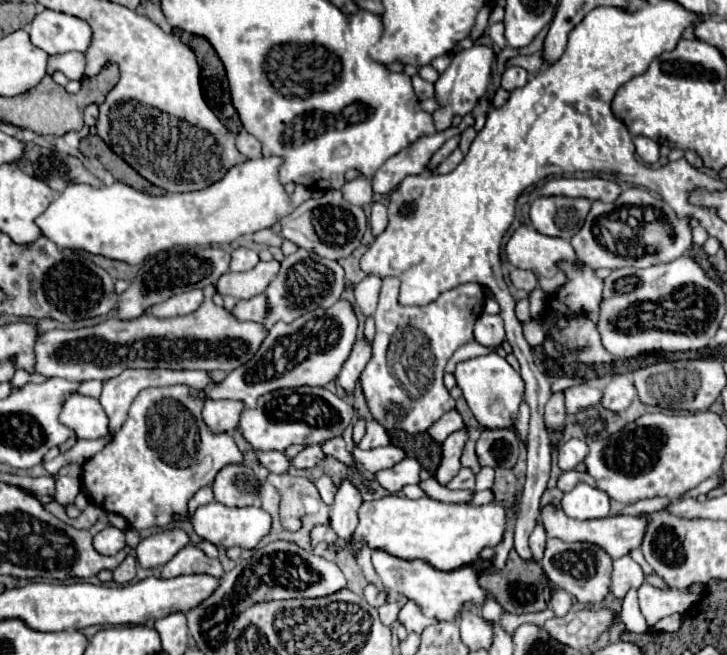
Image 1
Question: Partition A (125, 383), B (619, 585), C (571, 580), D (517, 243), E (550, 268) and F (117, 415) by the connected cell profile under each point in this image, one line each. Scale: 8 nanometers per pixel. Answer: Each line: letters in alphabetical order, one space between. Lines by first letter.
A F
B
C
D E

